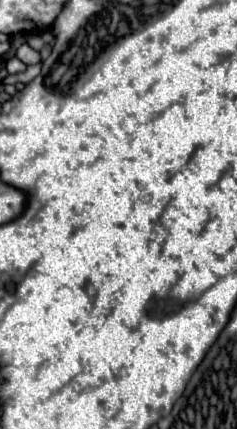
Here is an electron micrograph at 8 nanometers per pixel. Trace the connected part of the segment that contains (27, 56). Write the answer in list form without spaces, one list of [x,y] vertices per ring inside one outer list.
[[[20,45],[18,47],[18,51],[16,51],[16,57],[20,59],[20,61],[24,61],[26,65],[34,65],[34,63],[40,63],[40,53],[38,51],[34,51],[30,45]]]

